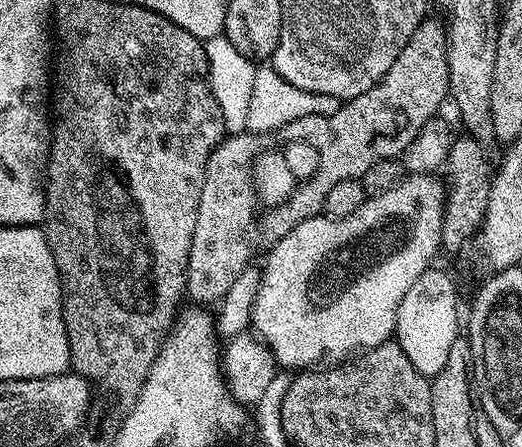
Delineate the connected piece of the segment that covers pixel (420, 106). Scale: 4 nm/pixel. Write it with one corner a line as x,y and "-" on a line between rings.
427,17
416,27
384,78
368,91
343,102
334,115
305,116
294,121
292,127
281,130
283,142
302,140
314,143
318,152
318,169
313,177
297,186
283,205
266,213
262,237
267,246
274,246
288,235
288,231
319,216
325,210
328,191
332,191
336,183
357,181
376,162
399,158
424,123
437,116
443,101
445,103
449,96
449,87
445,24

